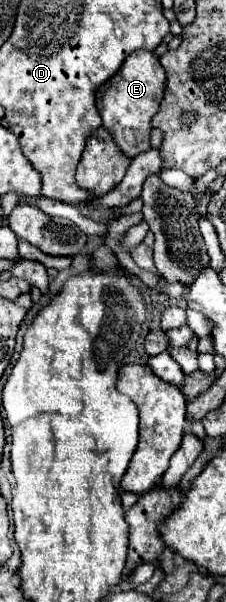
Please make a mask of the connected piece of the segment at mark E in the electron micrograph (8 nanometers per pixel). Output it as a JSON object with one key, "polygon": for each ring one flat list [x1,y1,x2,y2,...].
{"polygon":[[134,51,122,63,120,71,102,87,102,125,130,159,150,149,150,119,160,107,164,89,166,71,160,65,158,55,150,51]]}

